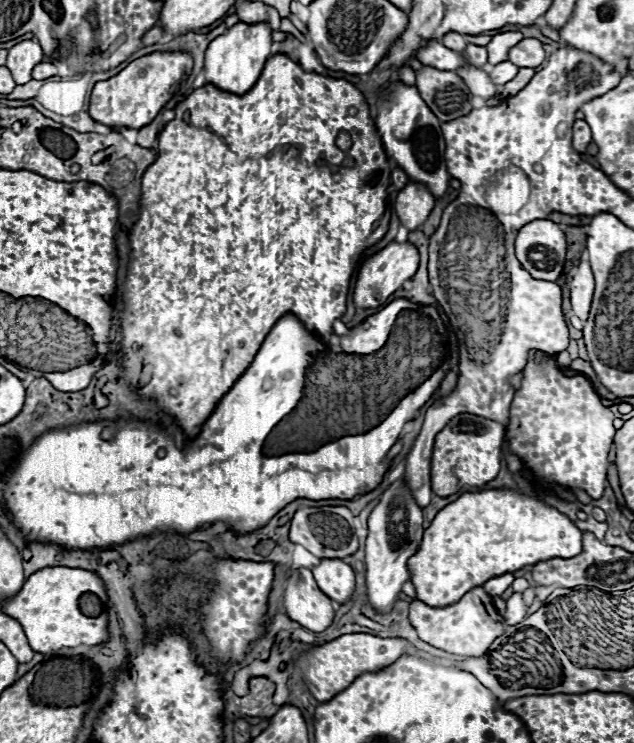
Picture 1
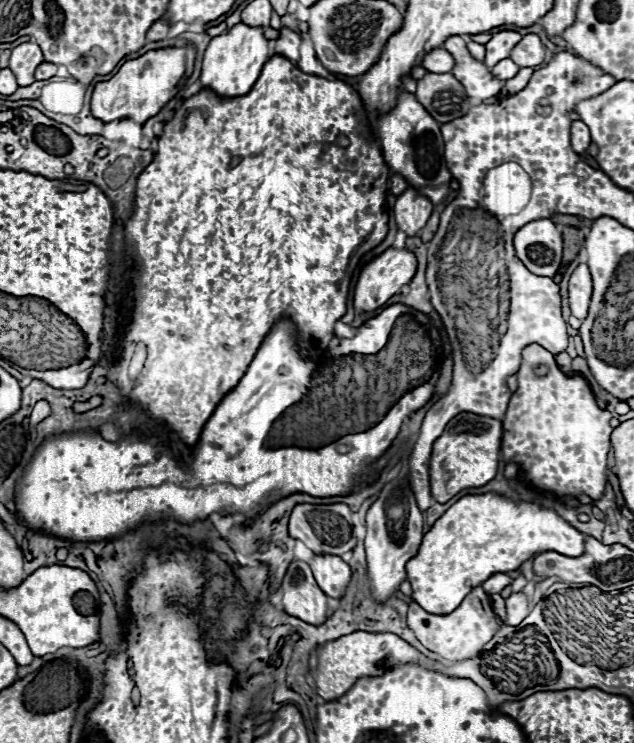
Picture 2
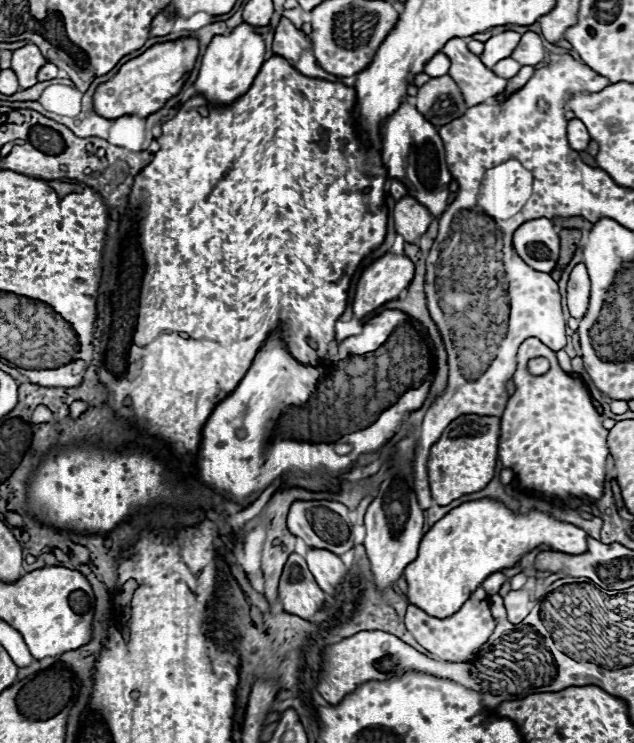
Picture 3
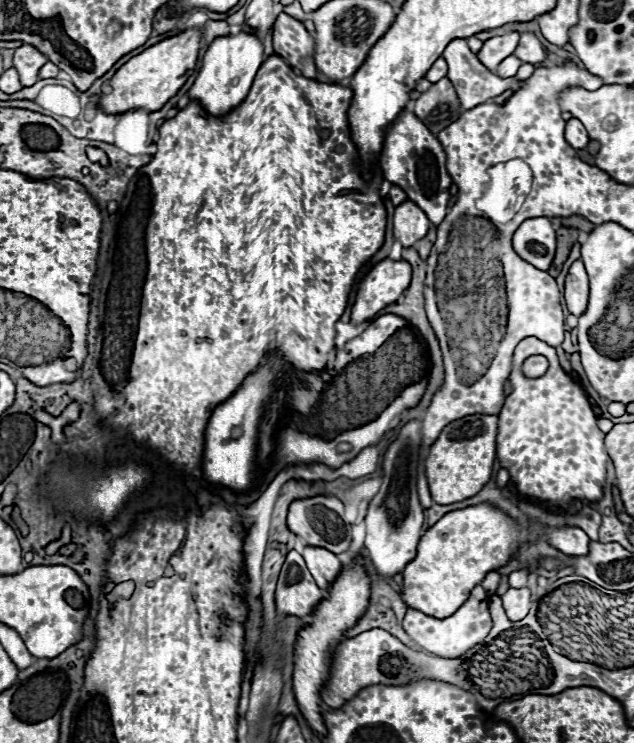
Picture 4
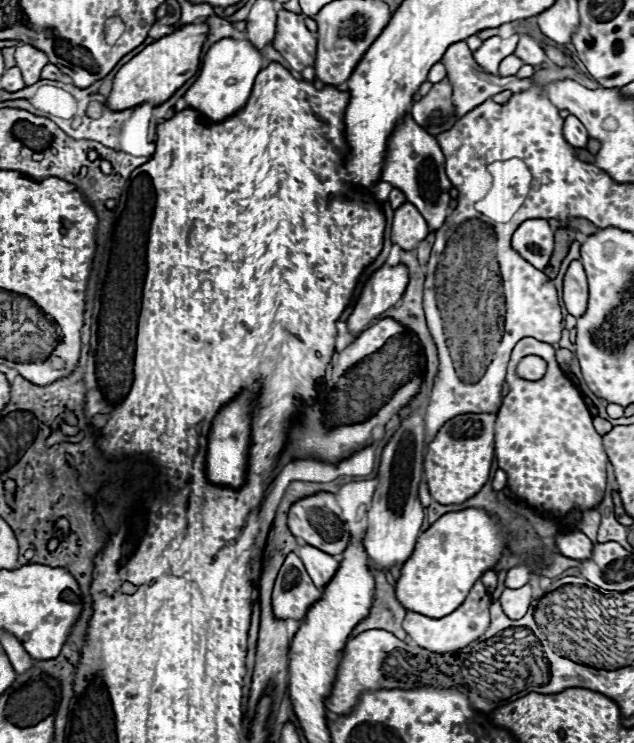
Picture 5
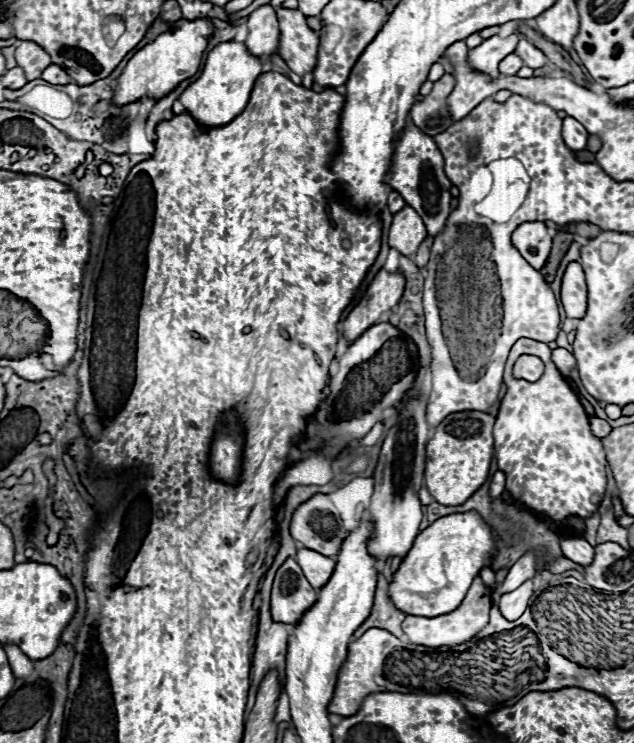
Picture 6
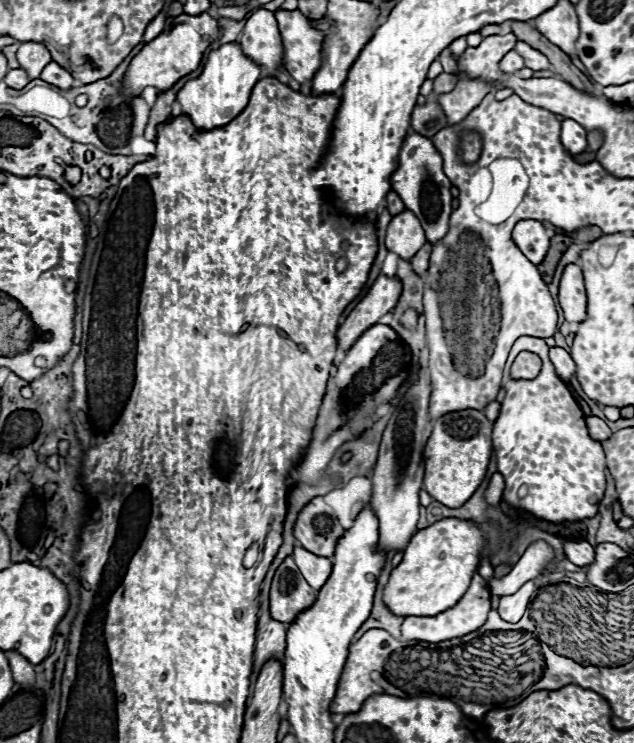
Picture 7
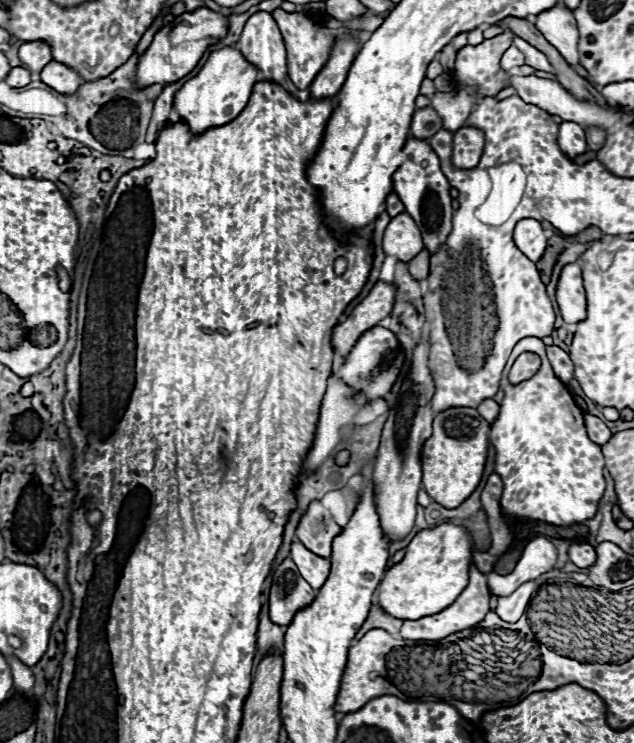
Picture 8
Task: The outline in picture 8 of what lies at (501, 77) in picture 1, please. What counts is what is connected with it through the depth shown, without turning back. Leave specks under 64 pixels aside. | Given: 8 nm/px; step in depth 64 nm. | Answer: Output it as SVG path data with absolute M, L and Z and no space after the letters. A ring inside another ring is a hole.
M516 46L508 48L508 52L504 52L502 62L500 62L502 70L510 70L510 68L516 68L516 66L522 66L522 64L524 64L524 54Z

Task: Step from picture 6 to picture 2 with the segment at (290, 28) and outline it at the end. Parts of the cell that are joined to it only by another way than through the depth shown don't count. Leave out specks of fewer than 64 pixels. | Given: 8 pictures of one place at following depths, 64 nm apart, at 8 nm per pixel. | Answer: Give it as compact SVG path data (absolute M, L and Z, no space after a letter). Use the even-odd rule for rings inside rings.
M280 28L280 36L276 38L276 54L288 58L290 62L298 62L298 50L300 50L300 44L302 44L302 38L292 32L290 28Z

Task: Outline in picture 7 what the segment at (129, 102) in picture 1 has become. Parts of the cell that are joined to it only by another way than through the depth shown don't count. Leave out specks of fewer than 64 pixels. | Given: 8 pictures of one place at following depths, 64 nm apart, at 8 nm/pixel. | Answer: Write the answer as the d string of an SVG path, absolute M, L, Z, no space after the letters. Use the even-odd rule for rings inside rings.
M202 12L202 14L196 14L196 16L180 14L178 18L172 20L170 28L166 28L158 38L148 42L140 50L138 56L134 56L134 60L130 62L122 92L126 96L140 96L146 86L154 86L162 92L172 88L182 76L194 72L198 68L204 50L216 40L218 30L220 30L218 20L212 18L208 12Z

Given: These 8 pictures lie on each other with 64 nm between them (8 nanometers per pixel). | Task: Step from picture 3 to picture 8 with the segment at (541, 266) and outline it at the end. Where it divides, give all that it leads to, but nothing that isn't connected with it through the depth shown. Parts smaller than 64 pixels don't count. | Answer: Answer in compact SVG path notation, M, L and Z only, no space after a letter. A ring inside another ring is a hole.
M524 218L516 224L514 242L532 262L538 262L542 258L542 254L546 250L546 240L548 238L544 236L544 230L538 220Z

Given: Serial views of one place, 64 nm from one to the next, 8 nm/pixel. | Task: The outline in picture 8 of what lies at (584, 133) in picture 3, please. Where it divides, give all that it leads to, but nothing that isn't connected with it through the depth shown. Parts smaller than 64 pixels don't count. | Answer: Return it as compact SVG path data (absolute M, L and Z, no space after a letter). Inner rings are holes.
M562 122L558 132L558 146L564 154L570 158L586 152L586 140L584 140L584 128L576 122Z

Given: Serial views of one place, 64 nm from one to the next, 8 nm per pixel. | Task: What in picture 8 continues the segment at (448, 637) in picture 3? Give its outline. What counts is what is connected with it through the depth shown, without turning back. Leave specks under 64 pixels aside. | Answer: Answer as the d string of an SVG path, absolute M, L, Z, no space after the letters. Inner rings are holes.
M472 564L470 566L470 582L468 586L464 588L464 592L448 606L444 608L442 612L438 614L432 614L432 616L424 616L416 622L412 620L406 620L402 624L402 630L400 630L400 636L404 640L440 640L440 638L446 638L458 630L464 630L464 628L474 628L478 626L484 616L490 612L488 608L488 600L490 600L490 590L488 590L488 584L486 584L486 576L482 572L476 570L476 566Z

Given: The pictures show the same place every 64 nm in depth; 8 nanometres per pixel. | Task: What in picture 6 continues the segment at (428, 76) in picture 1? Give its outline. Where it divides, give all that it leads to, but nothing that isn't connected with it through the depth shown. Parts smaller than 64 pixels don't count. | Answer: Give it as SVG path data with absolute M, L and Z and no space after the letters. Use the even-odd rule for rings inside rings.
M444 74L440 80L434 82L432 92L422 102L416 102L412 106L410 118L424 134L436 136L454 124L446 106L446 98L452 92L452 88L454 88L454 76Z

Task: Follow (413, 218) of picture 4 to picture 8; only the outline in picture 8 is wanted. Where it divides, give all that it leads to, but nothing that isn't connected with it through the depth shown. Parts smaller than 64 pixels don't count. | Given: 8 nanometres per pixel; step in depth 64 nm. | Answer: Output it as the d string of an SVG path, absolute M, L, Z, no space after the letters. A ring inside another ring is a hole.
M406 212L390 220L384 232L382 248L386 256L396 256L400 262L410 262L418 252L422 252L424 244L420 230Z

